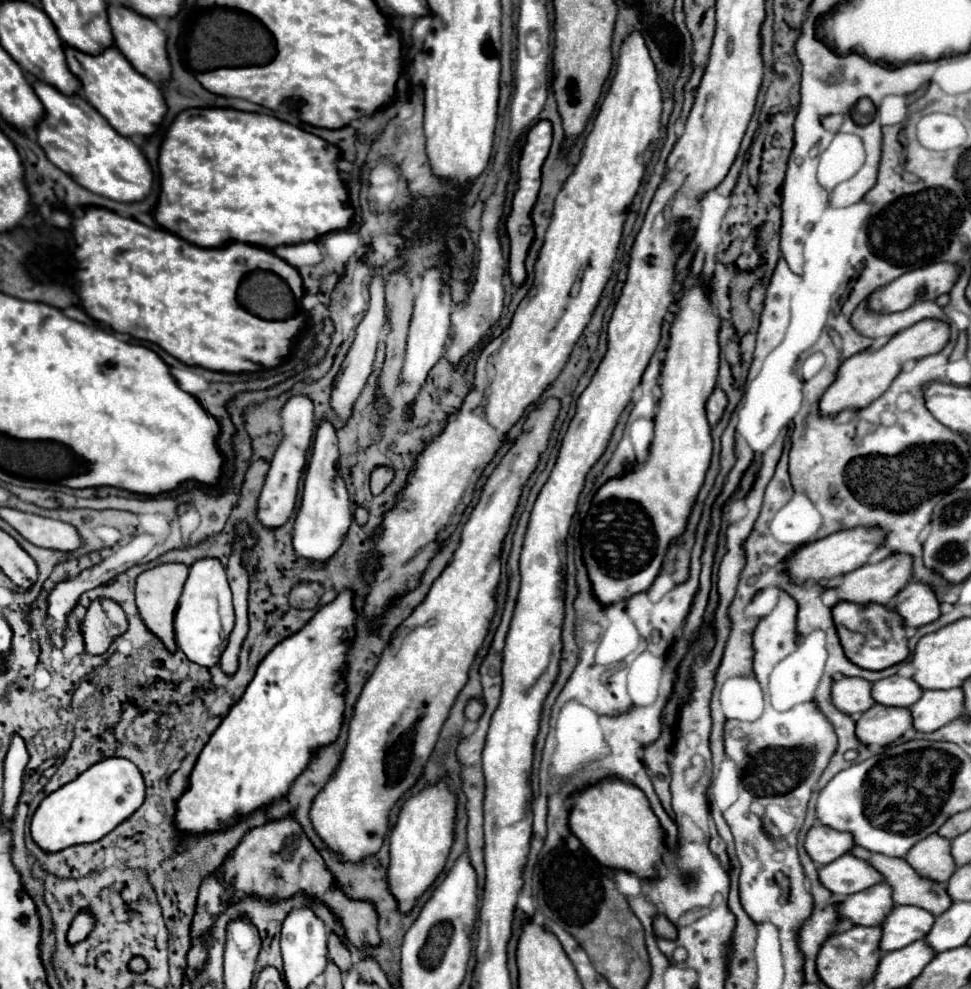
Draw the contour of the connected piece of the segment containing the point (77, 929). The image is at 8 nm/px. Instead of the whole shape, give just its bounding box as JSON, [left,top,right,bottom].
[67,910,95,944]

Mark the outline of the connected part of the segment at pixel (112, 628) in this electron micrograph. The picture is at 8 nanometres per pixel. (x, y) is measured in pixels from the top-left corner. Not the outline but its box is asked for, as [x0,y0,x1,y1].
[83,600,127,656]

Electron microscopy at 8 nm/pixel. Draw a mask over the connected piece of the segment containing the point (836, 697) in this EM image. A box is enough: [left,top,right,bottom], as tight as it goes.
[833,678,875,714]

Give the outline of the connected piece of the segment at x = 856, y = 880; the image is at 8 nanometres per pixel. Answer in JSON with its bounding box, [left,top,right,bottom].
[819,852,883,894]

